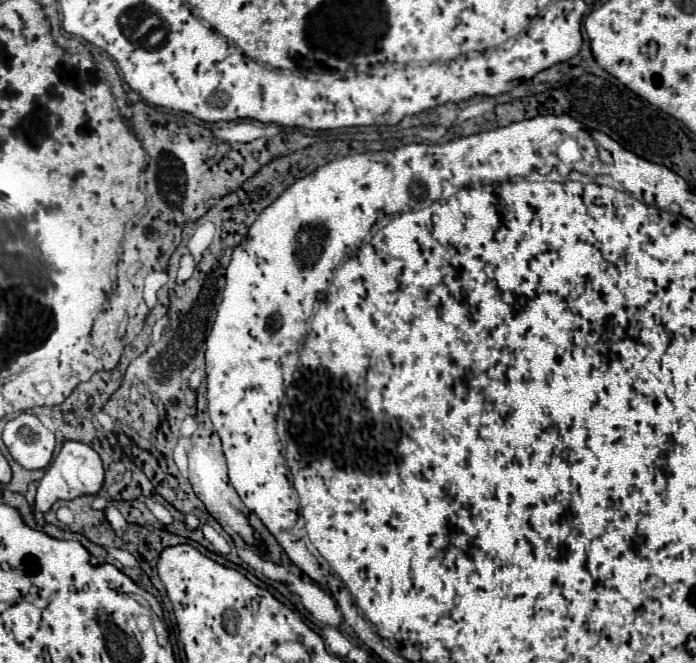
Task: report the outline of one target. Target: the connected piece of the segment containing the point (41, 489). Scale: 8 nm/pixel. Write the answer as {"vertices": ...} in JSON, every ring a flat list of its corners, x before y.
{"vertices":[[68,440,68,442,64,442,62,450,54,458,54,462,48,466,44,478,40,480,34,508,44,514,58,500,74,500,74,498,84,496,84,494,96,494,102,488,102,482,104,482,104,468,102,468,102,460,100,460,98,452,94,452,84,442]]}

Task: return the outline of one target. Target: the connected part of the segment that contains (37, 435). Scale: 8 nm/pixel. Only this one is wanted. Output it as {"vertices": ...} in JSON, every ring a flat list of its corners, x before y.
{"vertices":[[22,412,6,422,2,440,10,456,28,470,46,468,54,454,54,434,38,420,38,416]]}

